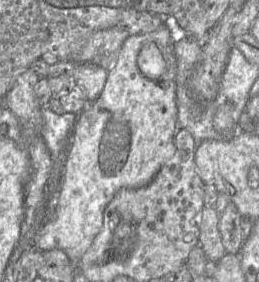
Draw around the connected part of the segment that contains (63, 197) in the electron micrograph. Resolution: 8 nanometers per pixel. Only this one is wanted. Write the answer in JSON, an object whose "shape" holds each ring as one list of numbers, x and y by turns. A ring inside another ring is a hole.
{"shape":[[165,18,164,23,155,31,145,34,132,35,128,37,123,43,116,63,112,68,108,70,107,79,101,94,78,115,72,134,68,141,66,162,60,187,57,190,53,191,49,199,48,202,49,217,47,217,46,221,39,228,39,231,35,237,35,248,41,251,60,249,68,256,71,262,77,265,81,257,91,246,95,237,100,233,101,229,103,228,105,208,112,201,116,193,124,188,141,188,148,185,153,180,155,175,158,173,164,162,174,154,175,152,174,138,175,134,178,131,176,81,175,81,177,62,173,52,173,47,170,45,170,41,174,41,176,36,175,32,176,30,174,29,173,25,171,23,167,23],[150,42,155,43,157,45,165,61,164,70,161,73,161,75,158,76,157,78,149,78,146,75,144,75,140,70,140,67,138,66,137,62,141,48,146,43]]}

